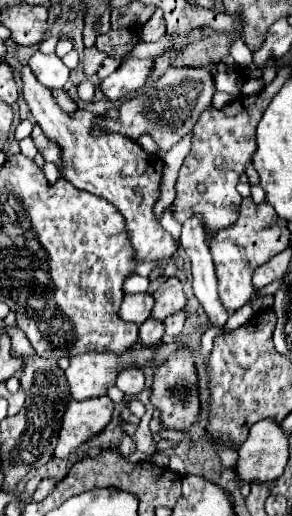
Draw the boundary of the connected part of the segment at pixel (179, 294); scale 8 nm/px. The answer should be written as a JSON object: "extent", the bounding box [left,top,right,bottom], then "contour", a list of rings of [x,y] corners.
{"extent":[152,277,188,319],"contour":[[[170,277],[154,293],[154,299],[156,299],[156,305],[152,309],[152,317],[156,317],[156,319],[166,319],[168,315],[184,309],[188,303],[188,297],[182,289],[182,281],[178,277]]]}

